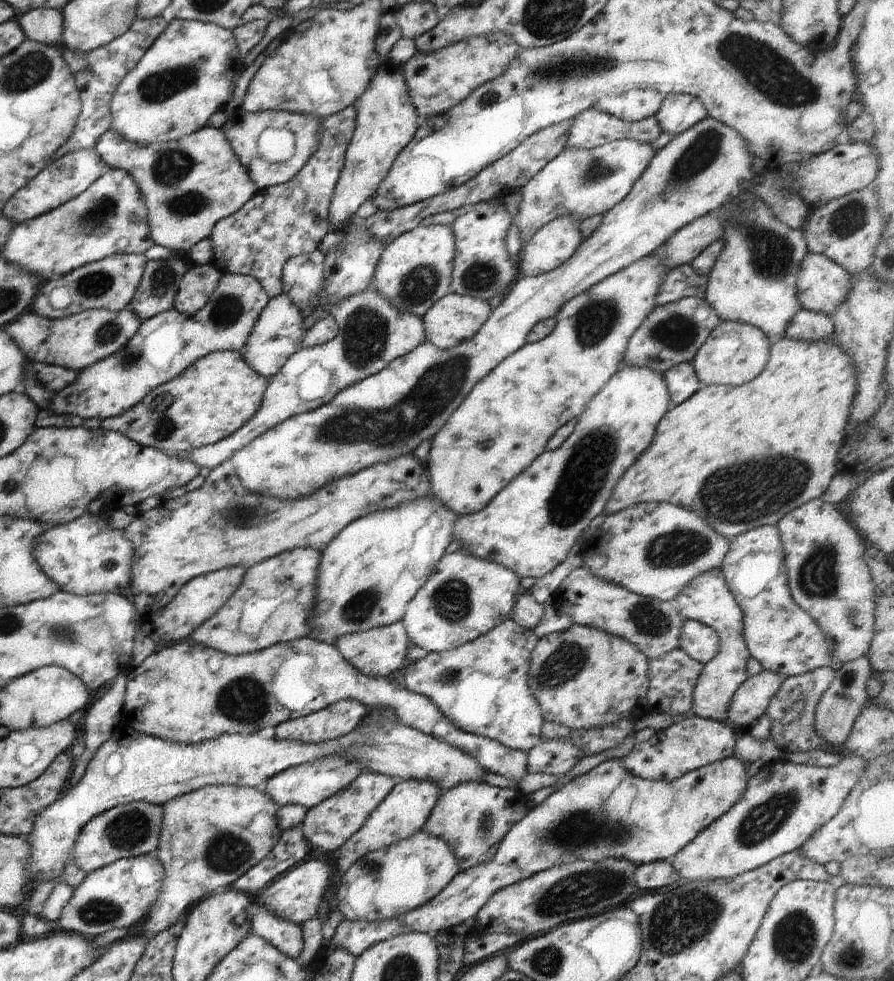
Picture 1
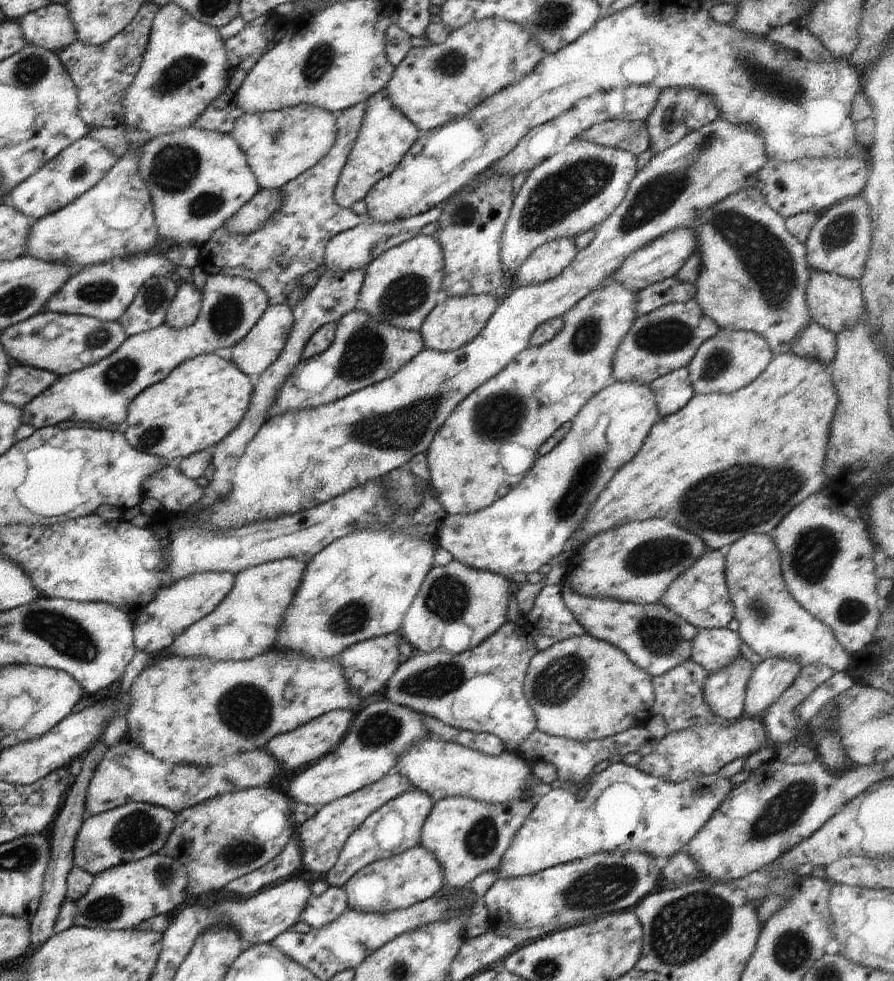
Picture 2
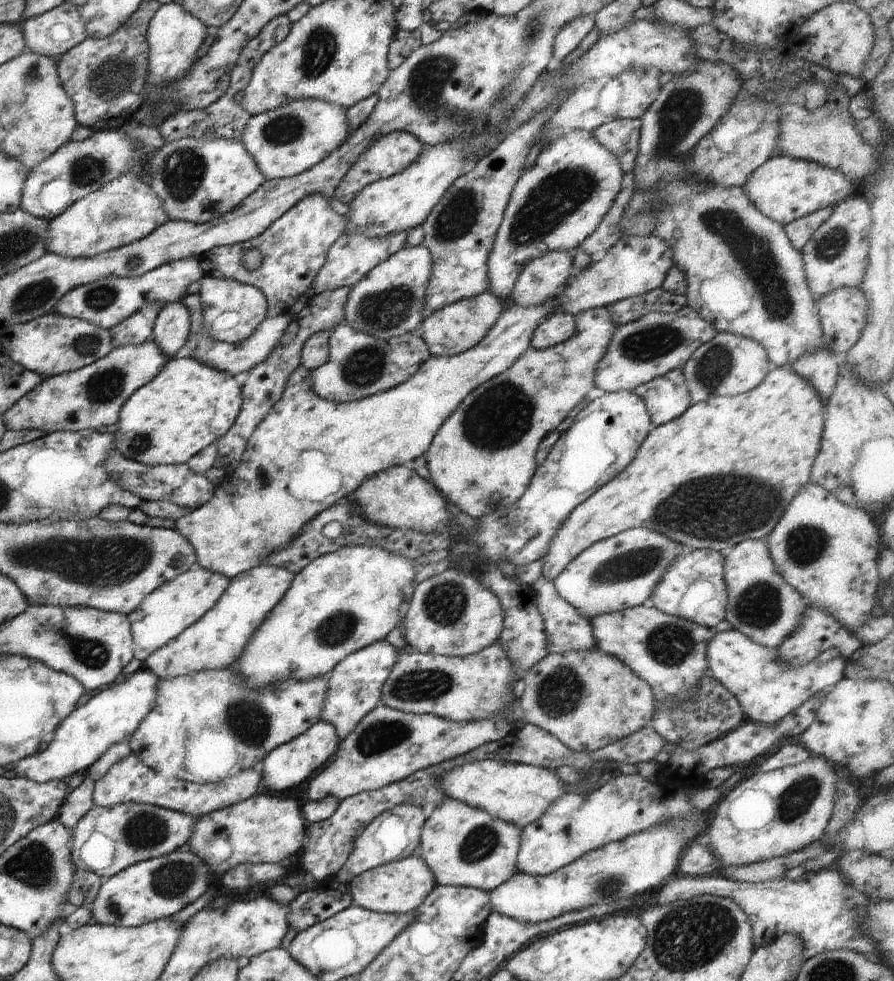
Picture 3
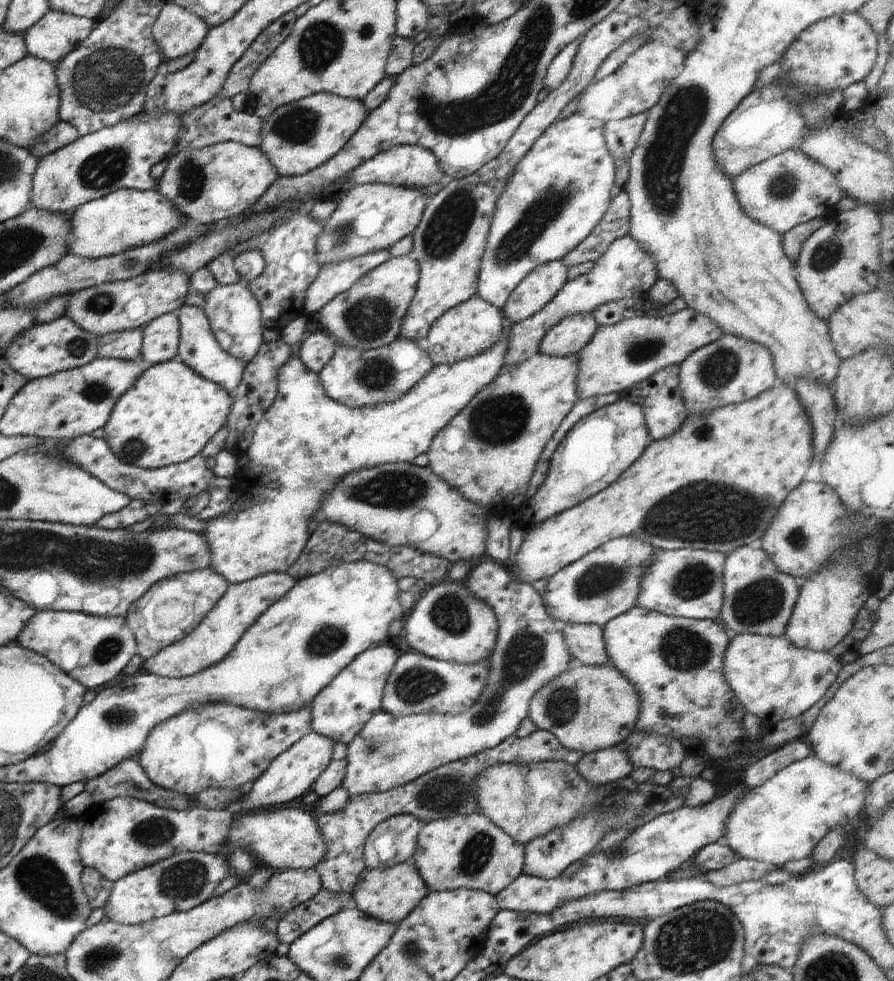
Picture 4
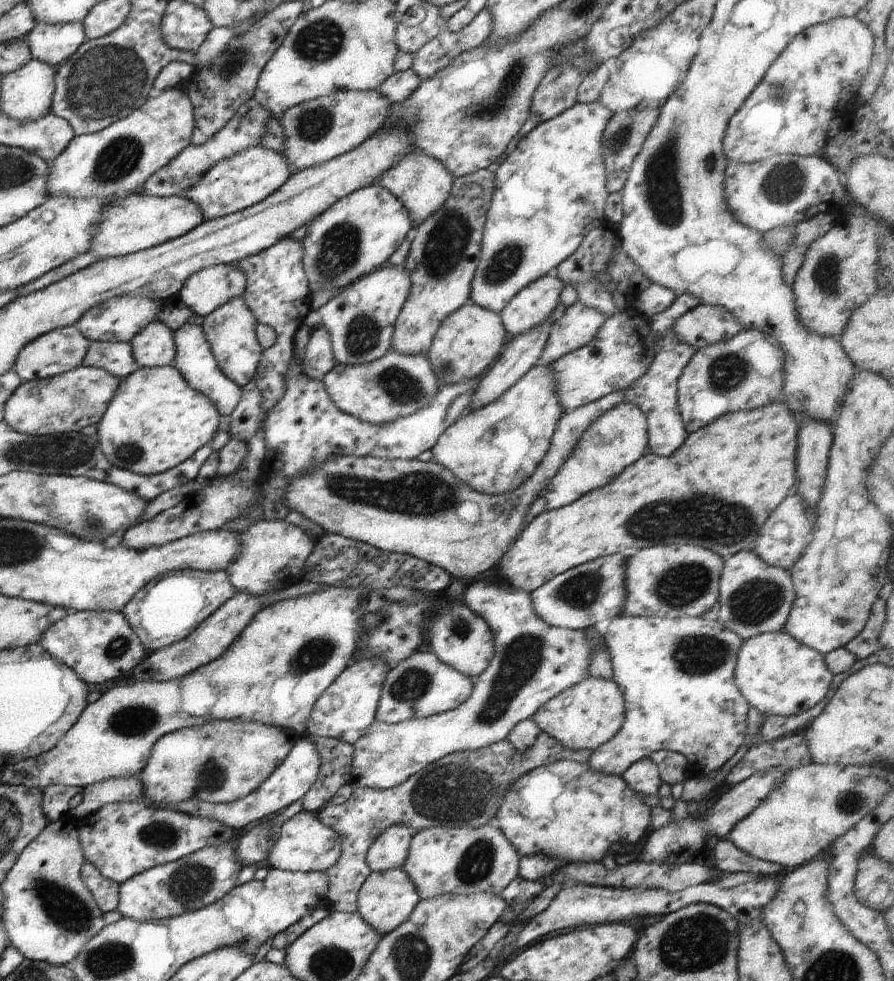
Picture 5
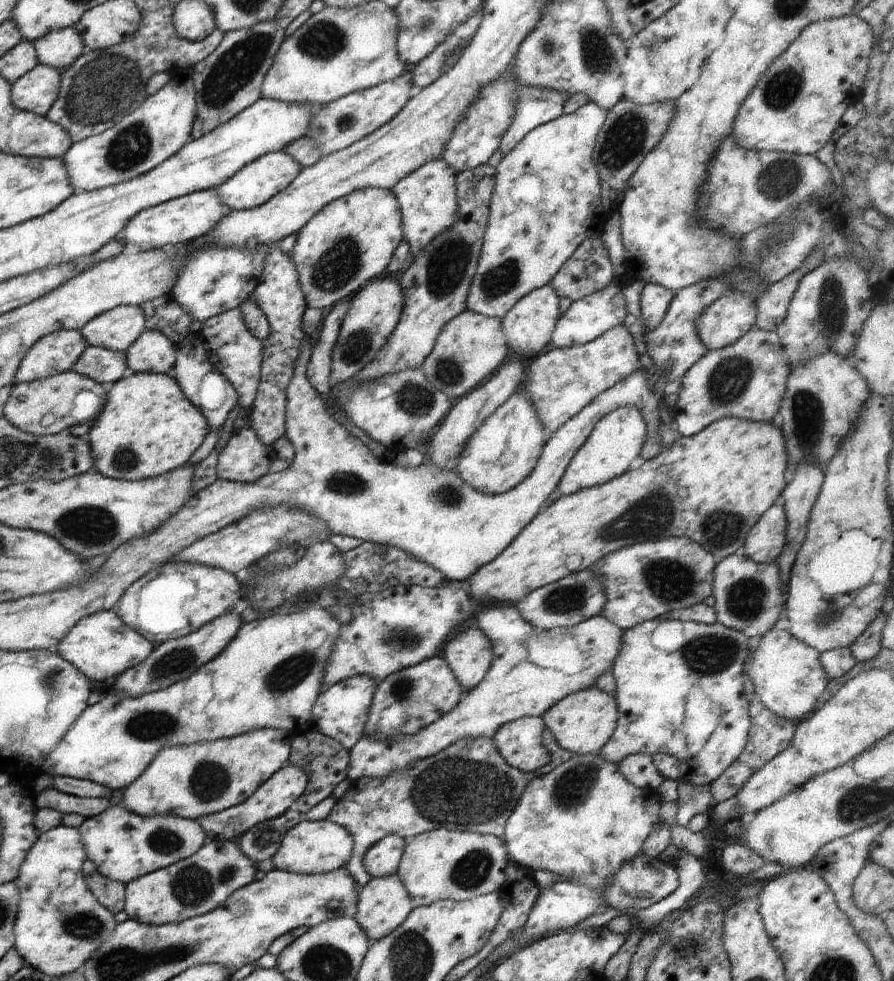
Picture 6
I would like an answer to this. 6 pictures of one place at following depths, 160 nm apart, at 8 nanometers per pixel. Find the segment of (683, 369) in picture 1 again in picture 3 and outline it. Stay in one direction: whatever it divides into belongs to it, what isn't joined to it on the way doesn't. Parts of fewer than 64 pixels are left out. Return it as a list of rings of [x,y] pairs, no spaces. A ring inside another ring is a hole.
[[[674,369],[632,391],[646,405],[657,427],[678,418],[693,405],[681,369]]]

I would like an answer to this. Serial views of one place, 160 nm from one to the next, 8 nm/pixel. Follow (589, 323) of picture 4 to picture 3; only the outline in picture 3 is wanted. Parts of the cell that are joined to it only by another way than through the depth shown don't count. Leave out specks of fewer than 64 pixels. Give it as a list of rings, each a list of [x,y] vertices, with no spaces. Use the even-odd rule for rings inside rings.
[[[568,313],[550,314],[532,333],[531,347],[540,350],[551,349],[566,342],[576,331],[575,316]]]

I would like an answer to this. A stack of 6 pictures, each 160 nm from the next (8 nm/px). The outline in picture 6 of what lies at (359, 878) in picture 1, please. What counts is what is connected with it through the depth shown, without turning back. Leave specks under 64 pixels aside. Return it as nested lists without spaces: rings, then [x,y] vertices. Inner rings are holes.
[[[397,874],[371,878],[369,884],[365,884],[359,891],[359,901],[354,918],[370,942],[373,942],[394,932],[415,907]]]

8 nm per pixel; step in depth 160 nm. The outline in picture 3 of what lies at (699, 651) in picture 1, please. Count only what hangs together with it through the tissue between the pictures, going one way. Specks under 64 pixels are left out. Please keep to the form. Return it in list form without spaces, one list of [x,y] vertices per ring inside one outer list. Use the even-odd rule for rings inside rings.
[[[736,629],[713,636],[707,646],[707,661],[709,673],[737,698],[746,719],[769,725],[782,720],[826,686],[840,682],[847,663],[840,656],[823,663],[814,659],[805,665],[791,665],[781,661],[777,648],[761,645]]]

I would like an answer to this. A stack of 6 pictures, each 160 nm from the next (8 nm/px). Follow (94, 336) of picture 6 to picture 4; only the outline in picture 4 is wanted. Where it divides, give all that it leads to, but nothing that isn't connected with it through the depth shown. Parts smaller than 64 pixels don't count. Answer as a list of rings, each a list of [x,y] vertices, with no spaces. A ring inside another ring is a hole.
[[[162,269],[150,271],[125,281],[100,283],[70,294],[65,315],[82,330],[102,336],[145,327],[159,316],[174,313],[186,300],[190,274]]]

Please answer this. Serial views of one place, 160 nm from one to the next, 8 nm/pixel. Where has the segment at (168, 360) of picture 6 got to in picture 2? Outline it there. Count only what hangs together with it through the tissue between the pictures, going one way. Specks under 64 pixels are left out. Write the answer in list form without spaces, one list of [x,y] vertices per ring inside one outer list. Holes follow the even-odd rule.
[[[187,280],[180,281],[177,294],[171,301],[164,322],[178,329],[194,324],[202,306],[202,289]]]

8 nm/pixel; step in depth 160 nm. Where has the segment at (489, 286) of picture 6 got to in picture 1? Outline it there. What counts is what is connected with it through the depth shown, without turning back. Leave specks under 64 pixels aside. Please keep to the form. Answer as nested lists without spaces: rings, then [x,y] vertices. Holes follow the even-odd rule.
[[[628,139],[593,149],[566,147],[521,188],[521,203],[512,221],[520,231],[522,246],[555,218],[570,216],[580,224],[614,208],[630,194],[655,152],[651,144]]]

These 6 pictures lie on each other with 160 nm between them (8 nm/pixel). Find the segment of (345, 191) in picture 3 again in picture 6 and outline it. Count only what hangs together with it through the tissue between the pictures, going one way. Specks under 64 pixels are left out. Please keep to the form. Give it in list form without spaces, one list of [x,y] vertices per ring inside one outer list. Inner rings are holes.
[[[444,160],[427,162],[418,170],[399,180],[391,191],[399,202],[402,215],[403,238],[410,245],[409,260],[422,252],[422,249],[435,237],[446,232],[457,219],[457,192],[455,189],[457,172]]]

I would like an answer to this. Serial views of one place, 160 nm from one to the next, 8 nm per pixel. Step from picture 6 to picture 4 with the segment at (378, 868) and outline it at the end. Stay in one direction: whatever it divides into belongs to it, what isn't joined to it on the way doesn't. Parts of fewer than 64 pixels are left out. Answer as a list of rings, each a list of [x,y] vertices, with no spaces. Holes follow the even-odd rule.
[[[407,814],[390,817],[378,824],[365,840],[363,859],[367,868],[410,862],[423,825],[419,818]]]

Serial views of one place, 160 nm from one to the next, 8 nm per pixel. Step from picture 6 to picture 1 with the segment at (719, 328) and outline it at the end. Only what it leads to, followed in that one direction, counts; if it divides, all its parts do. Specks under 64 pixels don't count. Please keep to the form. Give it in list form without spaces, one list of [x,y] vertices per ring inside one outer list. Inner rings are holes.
[[[684,297],[655,306],[628,341],[623,362],[628,367],[639,366],[664,374],[680,363],[690,363],[704,344],[709,332],[720,324],[718,313],[702,297]]]

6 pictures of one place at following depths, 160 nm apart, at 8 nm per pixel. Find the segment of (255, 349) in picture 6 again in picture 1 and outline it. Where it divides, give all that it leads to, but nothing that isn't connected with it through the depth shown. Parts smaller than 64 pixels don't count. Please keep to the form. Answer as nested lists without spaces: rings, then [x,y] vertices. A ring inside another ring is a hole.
[[[223,273],[210,300],[198,312],[186,315],[172,308],[151,319],[142,320],[136,334],[125,347],[79,371],[72,384],[53,394],[46,408],[38,406],[38,414],[42,416],[67,414],[80,416],[84,421],[87,418],[98,418],[103,421],[120,416],[139,403],[151,390],[172,380],[175,376],[180,376],[199,358],[216,351],[239,351],[247,343],[260,313],[270,301],[271,298],[265,288],[253,276]]]

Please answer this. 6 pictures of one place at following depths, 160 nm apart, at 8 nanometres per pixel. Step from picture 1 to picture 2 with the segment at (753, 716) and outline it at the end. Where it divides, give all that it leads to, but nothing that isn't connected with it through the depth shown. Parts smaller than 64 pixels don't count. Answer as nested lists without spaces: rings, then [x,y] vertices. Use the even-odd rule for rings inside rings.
[[[768,658],[753,669],[744,696],[744,713],[752,717],[767,710],[793,684],[801,672],[800,664],[790,658]]]

